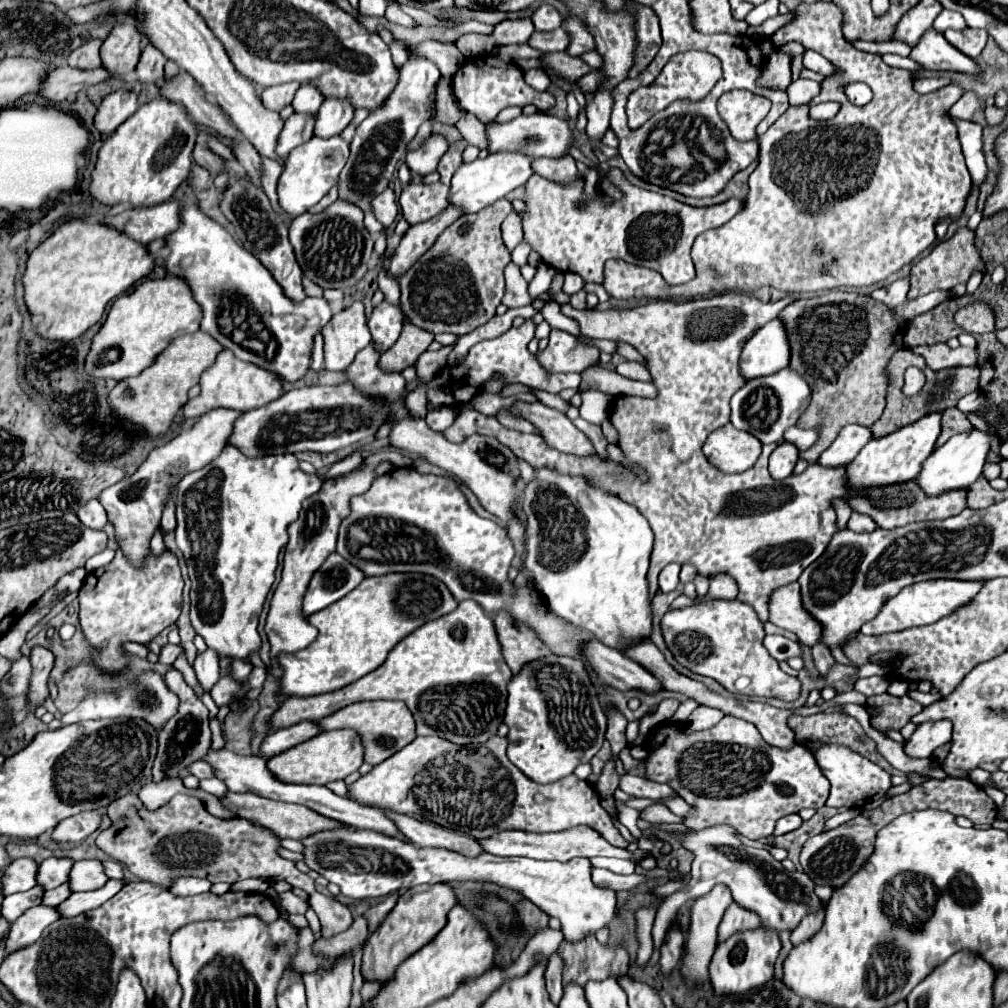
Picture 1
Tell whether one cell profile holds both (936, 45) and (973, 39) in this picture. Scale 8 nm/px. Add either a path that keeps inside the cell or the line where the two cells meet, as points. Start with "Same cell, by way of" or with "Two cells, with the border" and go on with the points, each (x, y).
Two cells, with the border (943, 33), (945, 35), (945, 38), (949, 41), (949, 44), (954, 46), (954, 49), (959, 50), (959, 52), (962, 52), (966, 57), (977, 60)

